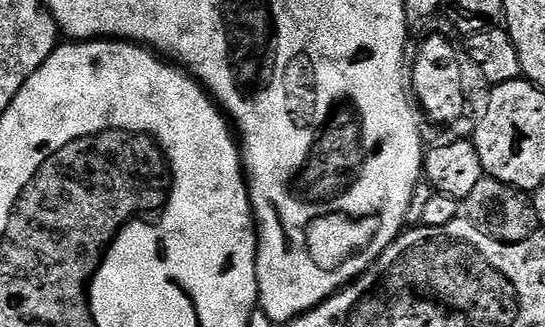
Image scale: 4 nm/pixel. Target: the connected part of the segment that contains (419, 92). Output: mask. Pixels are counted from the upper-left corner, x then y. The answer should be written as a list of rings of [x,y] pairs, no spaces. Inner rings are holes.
[[[430,37],[418,49],[418,58],[412,61],[412,93],[420,106],[421,112],[426,113],[438,125],[450,125],[458,121],[466,113],[466,96],[472,92],[472,86],[468,84],[468,75],[476,75],[475,67],[468,67],[469,53],[458,49],[446,37]]]

